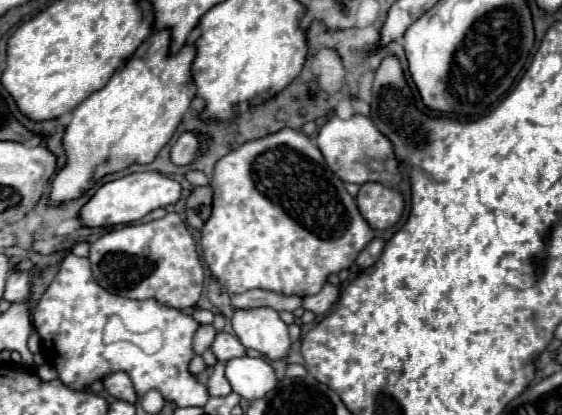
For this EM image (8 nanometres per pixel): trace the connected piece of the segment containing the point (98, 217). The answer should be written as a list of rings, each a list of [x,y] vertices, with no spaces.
[[[147,171],[147,173],[131,173],[127,177],[109,181],[101,185],[95,195],[79,209],[77,219],[83,227],[113,227],[113,225],[125,225],[143,219],[149,211],[157,207],[167,207],[169,203],[175,203],[181,195],[181,185],[173,181],[167,175]]]

